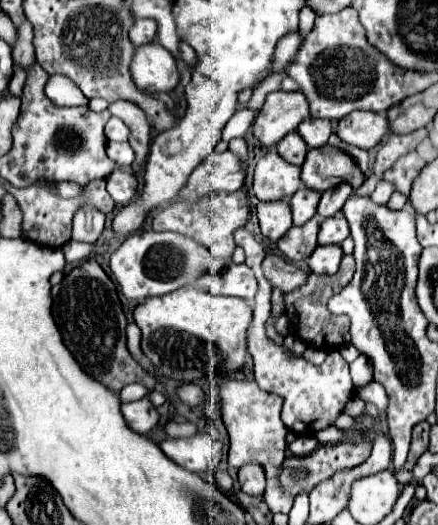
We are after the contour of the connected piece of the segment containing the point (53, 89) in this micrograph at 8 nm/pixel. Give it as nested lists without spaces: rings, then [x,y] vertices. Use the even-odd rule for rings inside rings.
[[[65,75],[49,77],[49,81],[45,85],[45,95],[51,99],[51,103],[55,103],[59,107],[65,107],[65,105],[87,105],[87,97]]]

